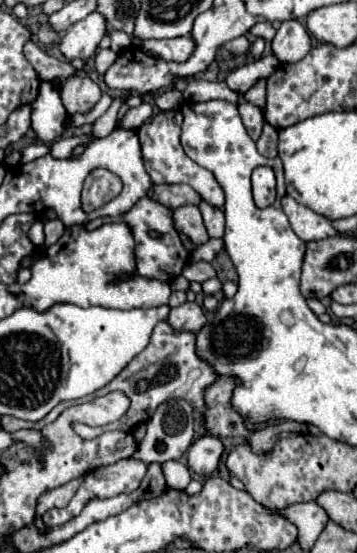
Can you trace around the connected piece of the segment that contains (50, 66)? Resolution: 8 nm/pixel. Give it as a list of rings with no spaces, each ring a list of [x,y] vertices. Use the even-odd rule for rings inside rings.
[[[27,42],[23,46],[23,54],[25,58],[31,62],[31,66],[35,68],[35,72],[39,74],[41,80],[55,80],[59,78],[67,78],[71,74],[75,74],[75,68],[69,62],[61,62],[49,54],[45,54],[35,42]]]

